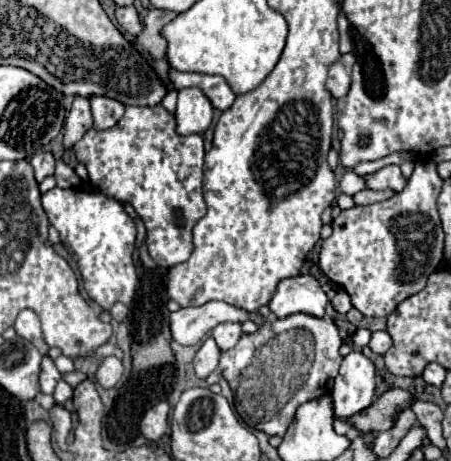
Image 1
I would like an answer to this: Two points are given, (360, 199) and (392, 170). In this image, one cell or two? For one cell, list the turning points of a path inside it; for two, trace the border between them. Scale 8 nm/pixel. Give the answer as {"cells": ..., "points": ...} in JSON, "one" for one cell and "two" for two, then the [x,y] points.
{"cells":"two","points":[[368,188],[372,190],[392,189],[396,192]]}

